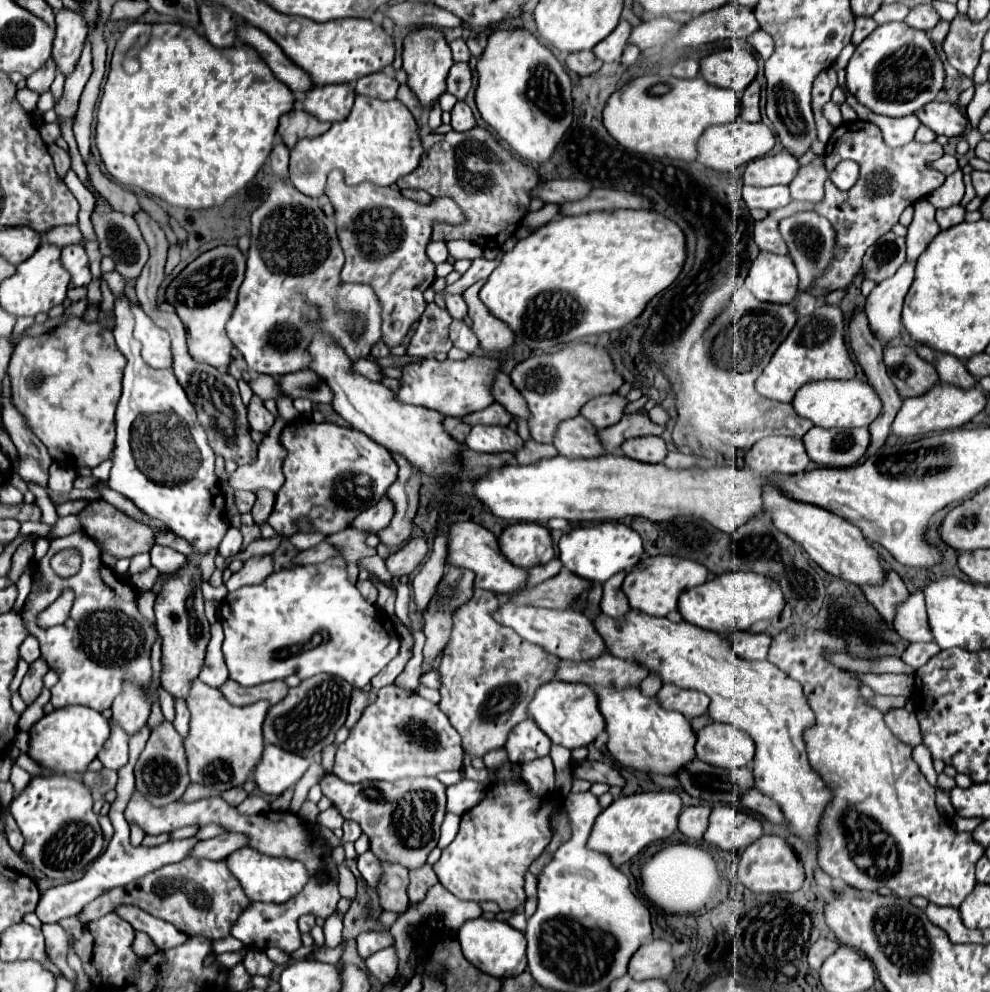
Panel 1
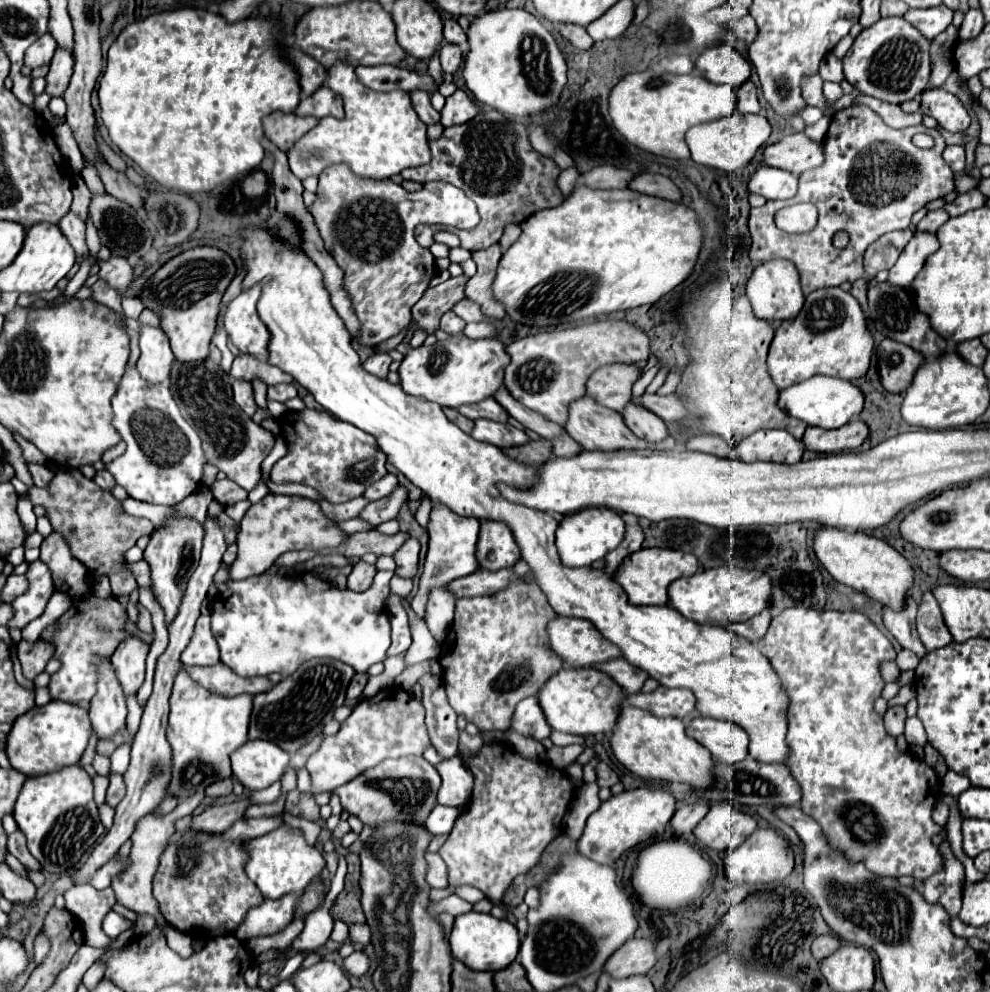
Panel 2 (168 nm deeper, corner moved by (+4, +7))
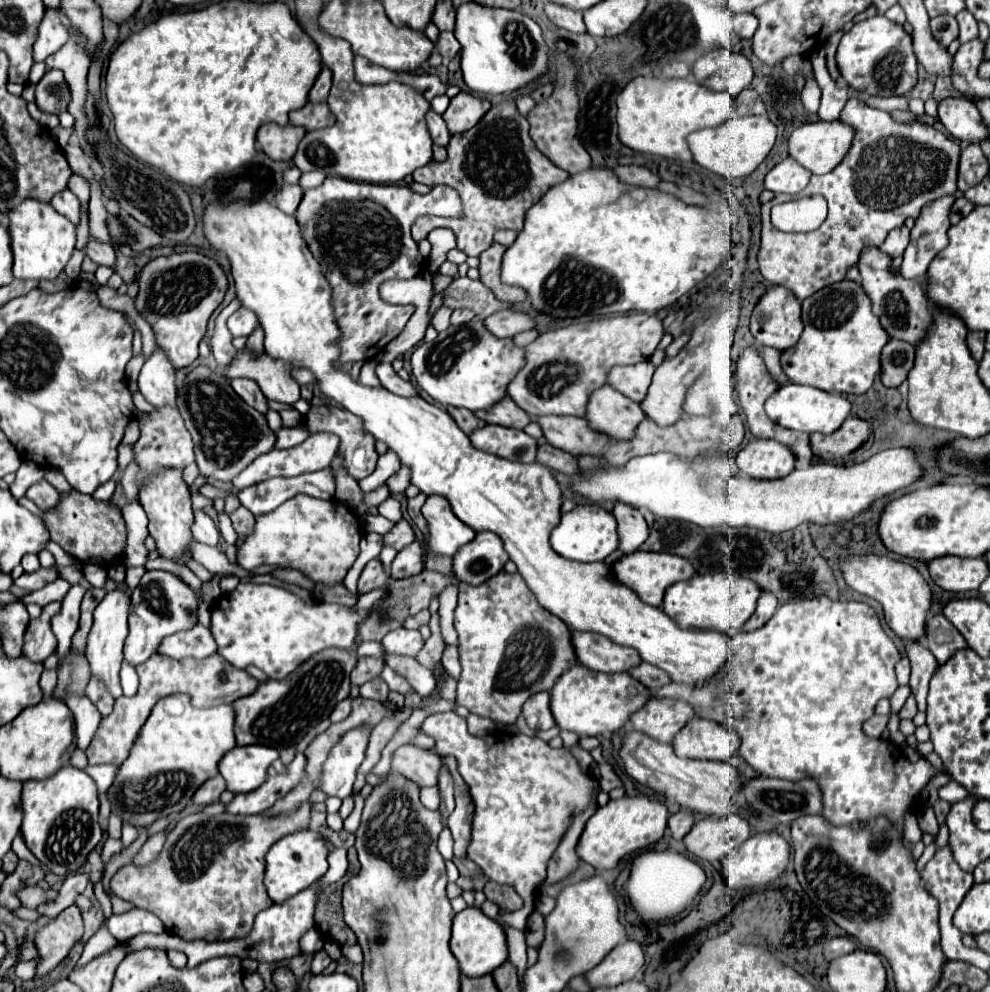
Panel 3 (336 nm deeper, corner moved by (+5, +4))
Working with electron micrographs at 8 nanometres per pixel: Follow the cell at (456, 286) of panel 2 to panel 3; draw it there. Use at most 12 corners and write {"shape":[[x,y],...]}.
{"shape":[[457,278],[445,288],[445,306],[471,308],[487,318],[503,306],[479,280]]}

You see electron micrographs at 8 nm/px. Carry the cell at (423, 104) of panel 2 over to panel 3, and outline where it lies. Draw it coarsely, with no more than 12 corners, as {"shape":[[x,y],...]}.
{"shape":[[427,112],[427,126],[433,142],[447,148],[451,134],[443,116]]}

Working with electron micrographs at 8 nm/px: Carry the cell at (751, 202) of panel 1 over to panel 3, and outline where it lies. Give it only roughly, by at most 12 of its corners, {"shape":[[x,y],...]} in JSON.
{"shape":[[785,158],[765,176],[765,188],[797,194],[813,174]]}

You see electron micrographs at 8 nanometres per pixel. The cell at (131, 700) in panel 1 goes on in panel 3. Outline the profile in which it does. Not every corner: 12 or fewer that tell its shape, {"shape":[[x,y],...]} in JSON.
{"shape":[[149,570],[131,592],[125,660],[133,666],[197,620],[179,576]]}

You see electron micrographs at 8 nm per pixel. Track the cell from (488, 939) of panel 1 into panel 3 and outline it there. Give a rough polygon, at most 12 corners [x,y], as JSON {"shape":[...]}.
{"shape":[[479,908],[455,914],[451,952],[465,976],[507,960],[505,930]]}

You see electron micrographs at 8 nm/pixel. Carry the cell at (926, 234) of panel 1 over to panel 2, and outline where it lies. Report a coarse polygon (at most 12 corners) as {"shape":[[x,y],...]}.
{"shape":[[928,211],[916,231],[936,233],[948,221],[946,211]]}

